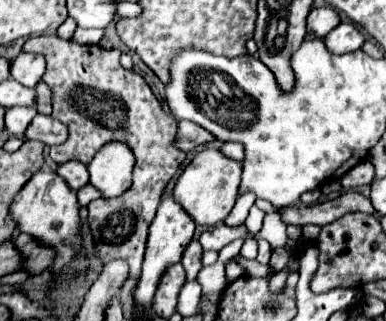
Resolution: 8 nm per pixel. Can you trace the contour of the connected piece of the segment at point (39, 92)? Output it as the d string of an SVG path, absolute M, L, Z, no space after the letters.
M44 82L36 86L36 108L42 114L52 114L52 94L50 94L50 86L46 86Z

